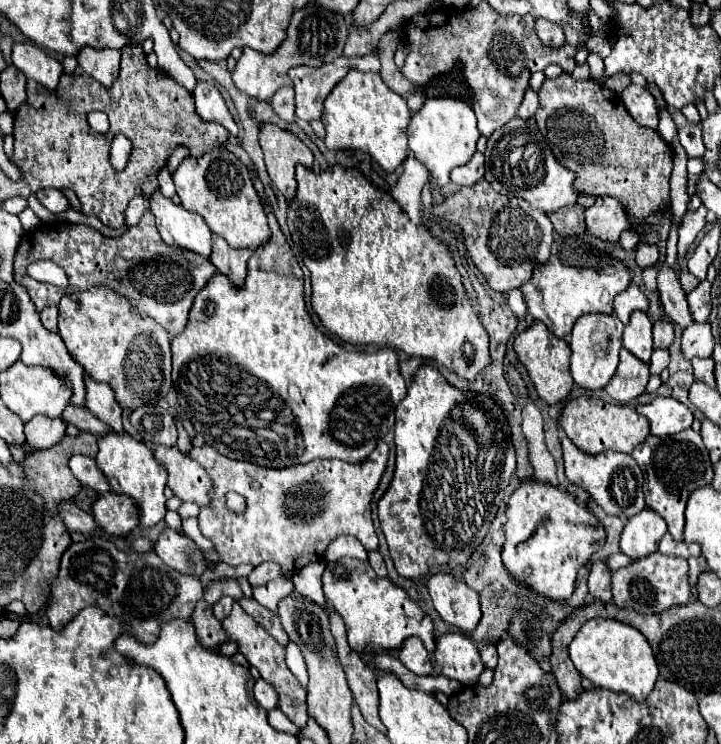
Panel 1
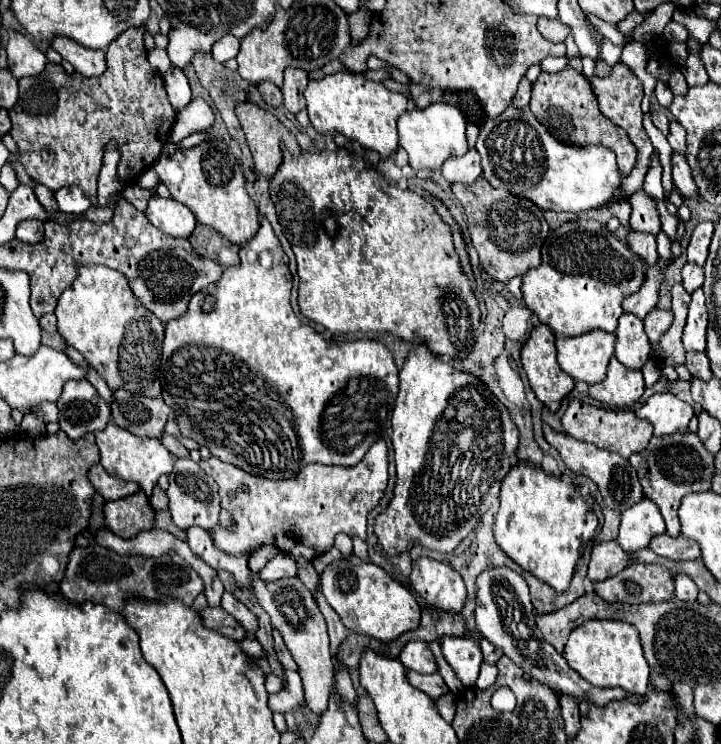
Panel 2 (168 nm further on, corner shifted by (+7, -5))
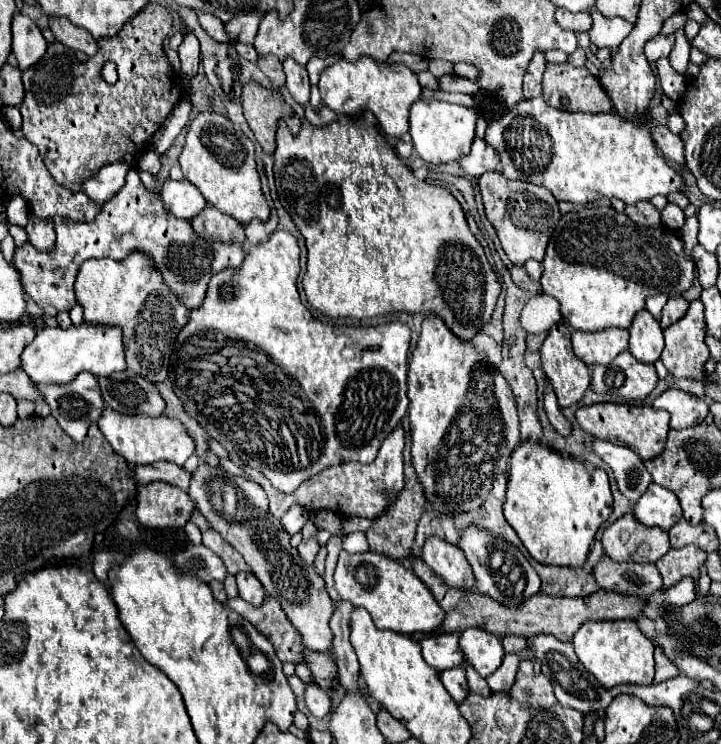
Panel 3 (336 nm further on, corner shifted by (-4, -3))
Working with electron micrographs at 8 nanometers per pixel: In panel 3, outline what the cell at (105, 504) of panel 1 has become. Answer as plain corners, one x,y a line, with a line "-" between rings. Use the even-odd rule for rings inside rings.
152,482
148,486
136,488
136,518
144,528
182,528
190,512
194,510
194,502
186,492
168,486
166,482

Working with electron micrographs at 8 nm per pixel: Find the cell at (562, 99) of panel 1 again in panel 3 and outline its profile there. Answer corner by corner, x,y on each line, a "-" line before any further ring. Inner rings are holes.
546,64
544,82
542,82
542,96
546,104
564,112
586,112
586,114
602,114
612,112
612,102
606,96
600,80
592,76
586,68
574,68
570,64

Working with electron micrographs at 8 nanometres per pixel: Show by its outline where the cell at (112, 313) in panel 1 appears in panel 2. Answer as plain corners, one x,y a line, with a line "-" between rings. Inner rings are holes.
97,264
77,266
79,276
61,294
55,316
59,334
77,348
85,360
105,378
109,388
127,388
133,394
155,398
161,394
159,360
163,344
163,322
151,316
131,292
125,274

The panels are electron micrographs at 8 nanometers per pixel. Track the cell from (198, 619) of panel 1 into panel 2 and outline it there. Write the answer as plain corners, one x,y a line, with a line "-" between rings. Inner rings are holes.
221,606
207,608
207,610
201,612
201,616
203,616
205,626
211,628
211,630
215,630
215,632
221,632
221,634
225,634
229,638
235,638
235,640
247,638
245,628
241,628
241,624
237,624
237,620
233,620
233,616
229,616

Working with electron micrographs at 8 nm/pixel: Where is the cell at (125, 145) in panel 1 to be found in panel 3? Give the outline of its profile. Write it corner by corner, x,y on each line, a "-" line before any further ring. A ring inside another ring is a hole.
130,168
122,190
100,208
98,216
92,222
80,224
64,216
54,216
54,224
58,234
54,250
40,252
34,246
24,244
22,248
16,248
12,260
14,266
24,274
26,294
44,310
46,316
56,316
58,312
70,312
74,308
74,280
80,264
88,258
124,260
136,250
144,252
164,278
164,284
170,288
170,292
188,310
194,310
202,304
206,286
216,272
238,268
244,260
244,250
240,246
226,242
206,242
192,230
188,222
172,218
172,214
164,210
160,198
152,196
144,188
138,168

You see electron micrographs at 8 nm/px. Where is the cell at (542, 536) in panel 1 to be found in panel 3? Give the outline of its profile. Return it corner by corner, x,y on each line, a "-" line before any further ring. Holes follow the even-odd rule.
522,442
512,452
504,516
536,562
548,566
568,566
568,568
584,566
586,556
590,552
590,544
598,528
608,520
610,514
612,514
612,492
604,470
586,466
570,456
564,458
558,452
538,442

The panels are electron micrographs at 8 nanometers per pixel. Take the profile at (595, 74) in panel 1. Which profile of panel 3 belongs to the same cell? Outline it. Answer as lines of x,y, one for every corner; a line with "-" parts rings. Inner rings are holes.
592,6
588,10
588,14
592,16
592,28
590,28
590,40
596,48
616,48
620,46
620,42
634,30
634,24
624,20
624,18
608,18
604,14
600,14
600,10
596,10
596,6

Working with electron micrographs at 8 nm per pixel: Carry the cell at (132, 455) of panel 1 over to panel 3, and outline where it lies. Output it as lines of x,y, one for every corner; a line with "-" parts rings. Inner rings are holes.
104,408
104,416
98,422
102,434
106,440
112,444
114,452
120,454
128,464
134,466
144,466
152,462
174,462
174,464
184,464
192,452
194,452
194,442
186,434
184,426
178,420
172,420
168,416
160,418
144,418
144,416
126,416
120,412
114,412
112,408

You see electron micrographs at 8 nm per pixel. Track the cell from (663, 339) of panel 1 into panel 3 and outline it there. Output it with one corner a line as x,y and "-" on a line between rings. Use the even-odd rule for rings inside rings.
674,296
666,302
666,306
662,308
662,318
660,318
660,326
668,328
674,322
678,322
688,310
688,300
684,300
682,296

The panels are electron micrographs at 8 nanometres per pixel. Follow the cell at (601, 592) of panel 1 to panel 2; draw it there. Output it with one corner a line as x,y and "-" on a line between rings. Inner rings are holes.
607,540
607,542
599,542
597,546
593,546
591,550
591,562
589,562
589,572
587,578
591,582
597,580
605,580
617,572
621,572
629,560
633,558
633,554
625,552
617,540

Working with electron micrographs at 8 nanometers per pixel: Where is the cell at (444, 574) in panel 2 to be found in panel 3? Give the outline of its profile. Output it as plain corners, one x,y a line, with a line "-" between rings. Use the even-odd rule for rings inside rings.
430,536
420,552
420,560
438,576
444,580
446,586
456,590
472,590
474,588
474,574
468,566
468,560
464,558
464,552
448,544
446,540
440,540
436,536

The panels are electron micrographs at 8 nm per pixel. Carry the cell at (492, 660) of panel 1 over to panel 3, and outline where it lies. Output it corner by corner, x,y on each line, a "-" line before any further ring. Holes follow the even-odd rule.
508,636
502,640
502,646
504,646
506,654
516,654
516,652
524,650
524,642
526,642
526,638
522,638
522,636

